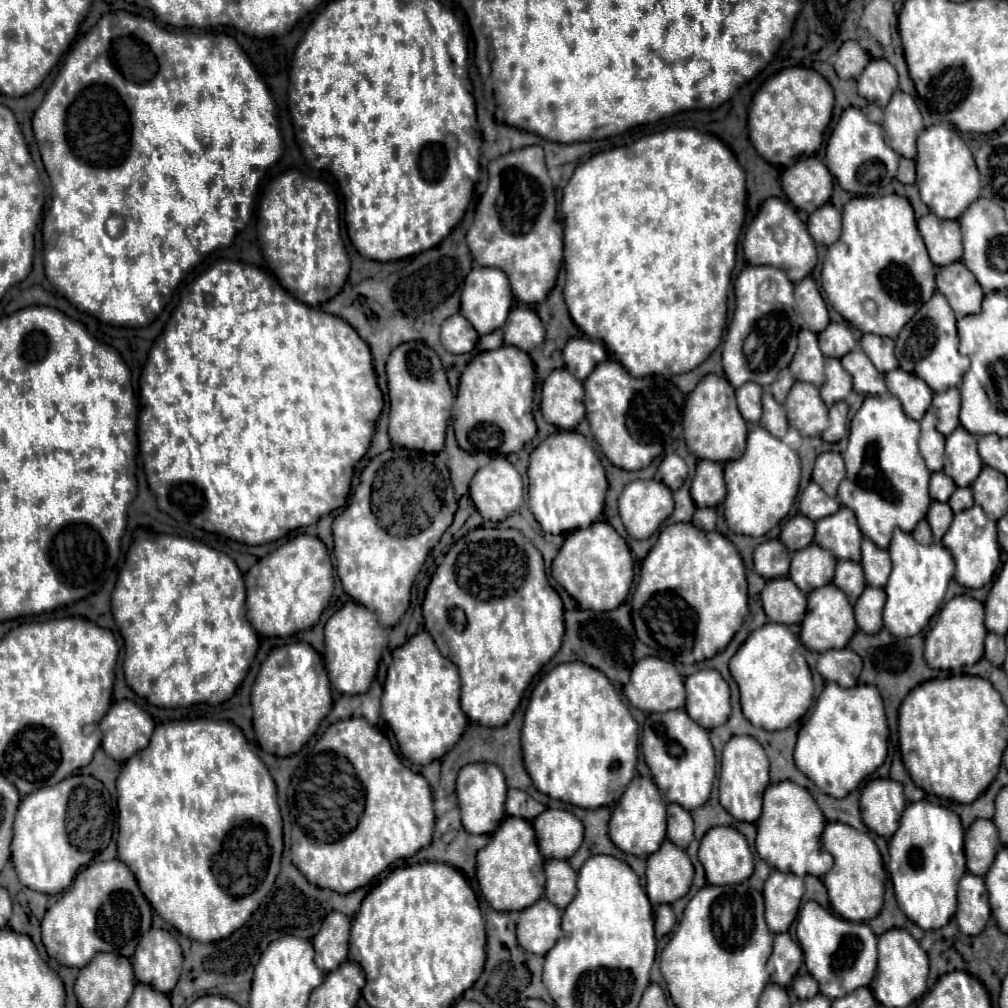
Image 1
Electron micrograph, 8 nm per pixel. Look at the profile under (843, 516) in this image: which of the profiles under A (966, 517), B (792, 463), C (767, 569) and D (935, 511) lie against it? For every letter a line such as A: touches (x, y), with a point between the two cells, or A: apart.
A: apart
B: apart
C: apart
D: apart

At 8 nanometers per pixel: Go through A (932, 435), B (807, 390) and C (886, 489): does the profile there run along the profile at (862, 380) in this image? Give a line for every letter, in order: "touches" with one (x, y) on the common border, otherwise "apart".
A: apart
B: apart
C: touches (874, 396)

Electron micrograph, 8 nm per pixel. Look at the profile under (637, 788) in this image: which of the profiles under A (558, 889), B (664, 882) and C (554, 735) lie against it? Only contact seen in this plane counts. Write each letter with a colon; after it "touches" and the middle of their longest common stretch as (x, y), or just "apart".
A: apart
B: touches (656, 850)
C: touches (624, 790)

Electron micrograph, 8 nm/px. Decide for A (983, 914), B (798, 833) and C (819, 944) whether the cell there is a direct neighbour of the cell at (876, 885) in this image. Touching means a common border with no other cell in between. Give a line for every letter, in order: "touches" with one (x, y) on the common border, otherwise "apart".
A: apart
B: touches (825, 852)
C: touches (847, 919)

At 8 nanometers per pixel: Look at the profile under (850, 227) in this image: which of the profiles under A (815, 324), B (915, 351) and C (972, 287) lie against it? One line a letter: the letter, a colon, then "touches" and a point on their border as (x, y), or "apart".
A: touches (823, 294)
B: touches (913, 314)
C: touches (934, 279)

